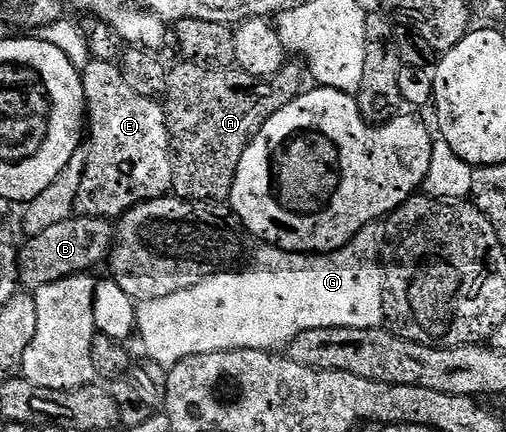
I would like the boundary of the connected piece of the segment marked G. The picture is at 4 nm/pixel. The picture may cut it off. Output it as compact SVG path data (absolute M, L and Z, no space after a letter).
M371 224L341 250L311 256L271 249L266 262L255 270L214 274L192 288L164 296L160 300L137 303L136 334L142 337L145 357L169 368L180 360L197 354L215 354L221 350L269 350L289 347L291 340L312 328L364 328L377 330L383 325L384 266L380 255L384 250L384 230Z

